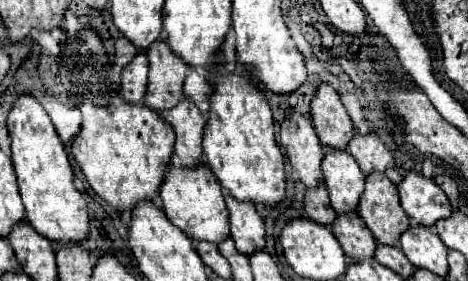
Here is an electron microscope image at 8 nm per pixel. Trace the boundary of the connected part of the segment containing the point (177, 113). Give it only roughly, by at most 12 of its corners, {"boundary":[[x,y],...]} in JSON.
{"boundary":[[184,98],[168,110],[180,164],[202,156],[202,116]]}

